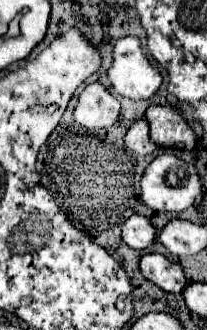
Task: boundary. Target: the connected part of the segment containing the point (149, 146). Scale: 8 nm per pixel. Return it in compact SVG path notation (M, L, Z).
M138 119L126 133L124 137L124 145L130 153L138 155L138 157L144 157L144 155L150 155L156 151L158 145L154 145L148 137L148 123L146 119Z

